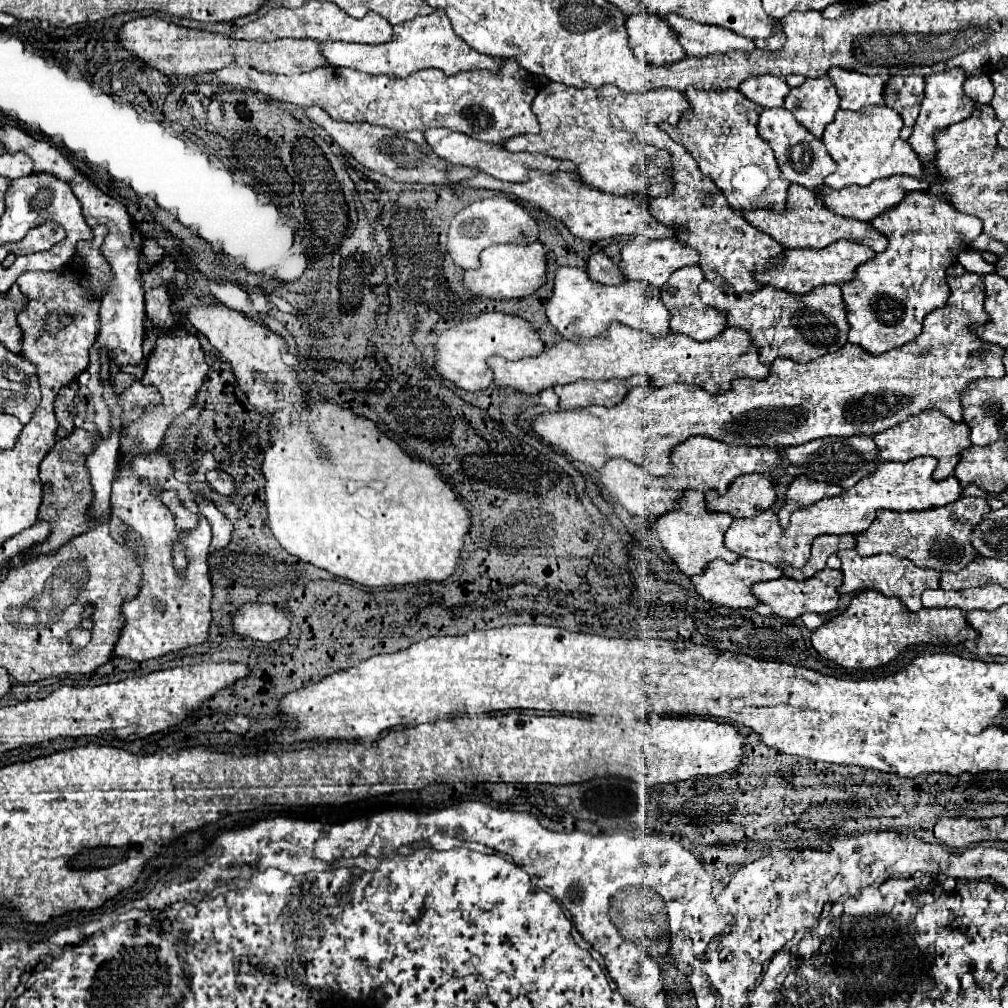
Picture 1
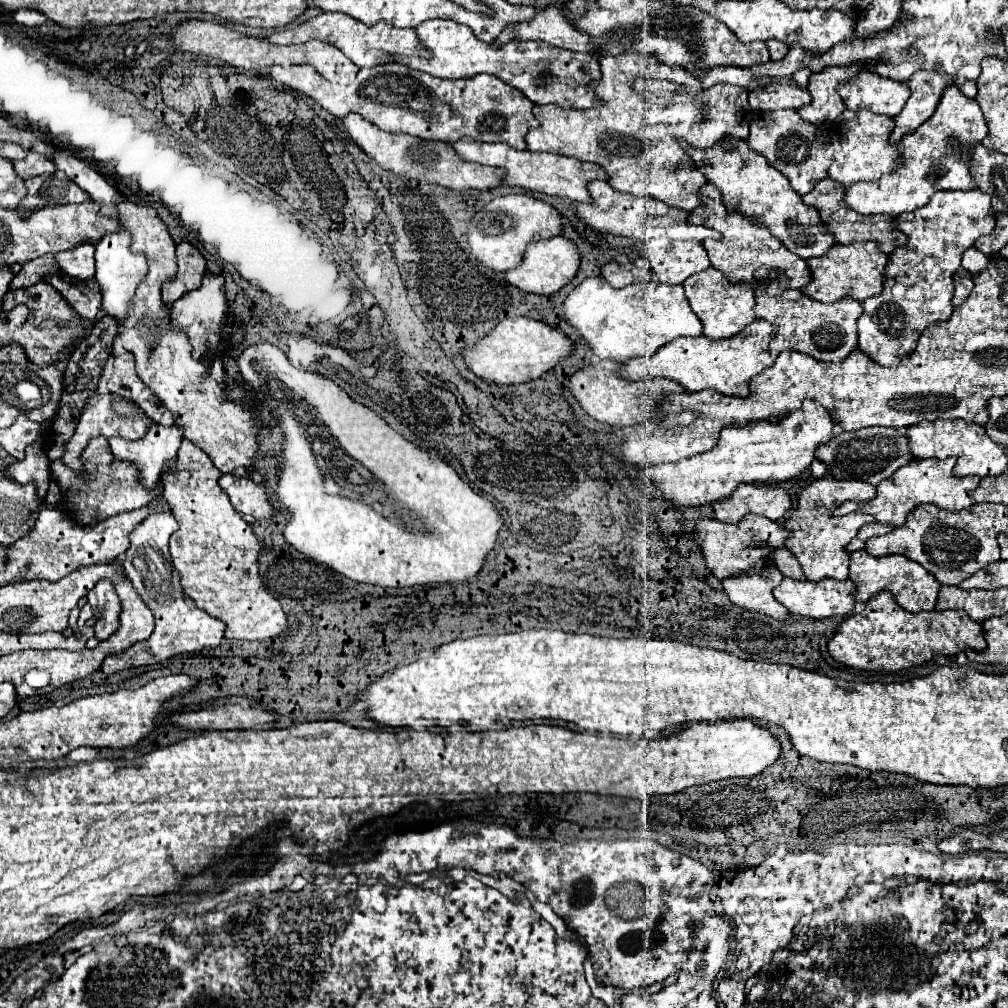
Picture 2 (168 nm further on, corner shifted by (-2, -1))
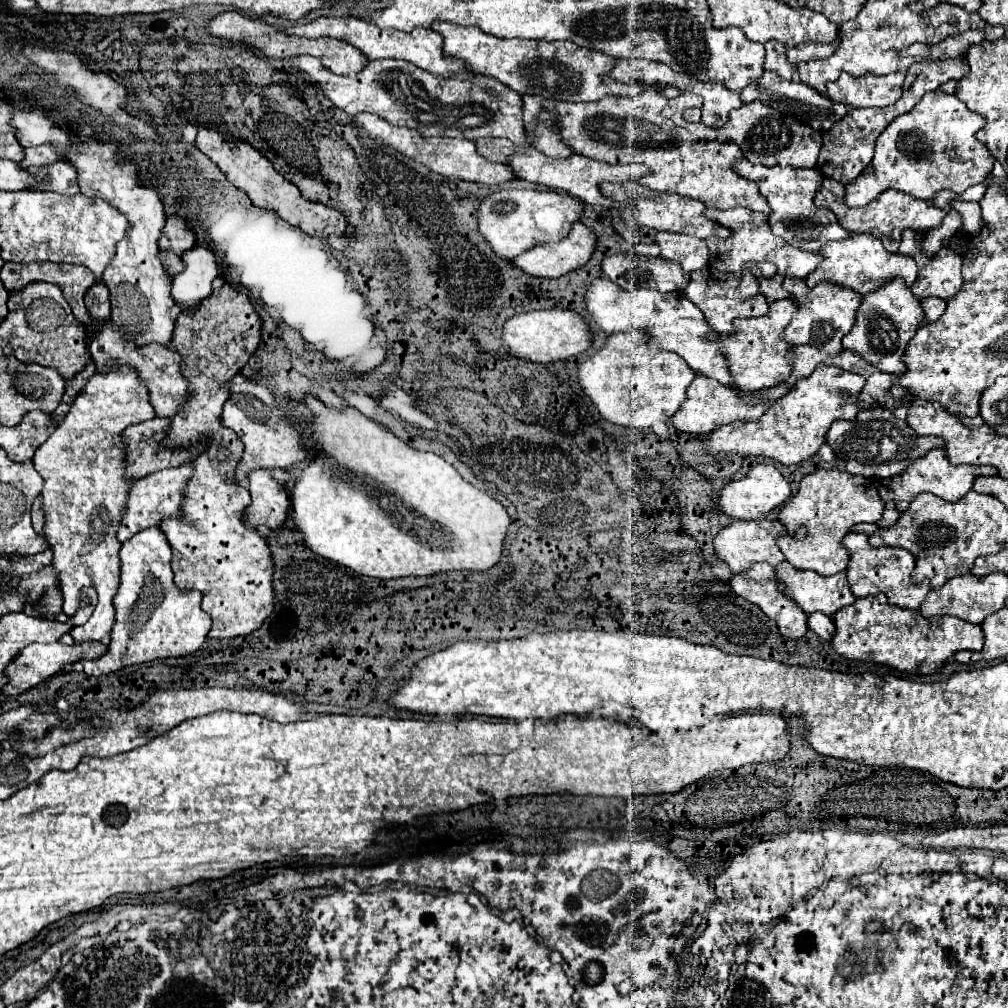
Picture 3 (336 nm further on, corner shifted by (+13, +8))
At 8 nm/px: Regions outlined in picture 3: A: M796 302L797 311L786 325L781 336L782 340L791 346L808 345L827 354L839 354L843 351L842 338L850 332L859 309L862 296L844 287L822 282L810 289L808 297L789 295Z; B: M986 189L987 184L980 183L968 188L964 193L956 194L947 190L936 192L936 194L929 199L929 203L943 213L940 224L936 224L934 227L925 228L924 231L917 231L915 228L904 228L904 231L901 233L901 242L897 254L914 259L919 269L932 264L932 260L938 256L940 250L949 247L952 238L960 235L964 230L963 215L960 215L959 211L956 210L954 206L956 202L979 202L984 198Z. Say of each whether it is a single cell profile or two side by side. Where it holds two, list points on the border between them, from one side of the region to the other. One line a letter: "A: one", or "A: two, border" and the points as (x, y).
A: one
B: one

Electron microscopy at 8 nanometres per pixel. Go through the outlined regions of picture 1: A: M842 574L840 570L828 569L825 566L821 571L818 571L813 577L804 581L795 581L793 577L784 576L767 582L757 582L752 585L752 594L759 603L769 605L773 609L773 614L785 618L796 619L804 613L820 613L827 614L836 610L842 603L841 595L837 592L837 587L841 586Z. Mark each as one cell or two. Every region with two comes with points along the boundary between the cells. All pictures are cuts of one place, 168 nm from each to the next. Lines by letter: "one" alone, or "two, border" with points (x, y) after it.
A: one

